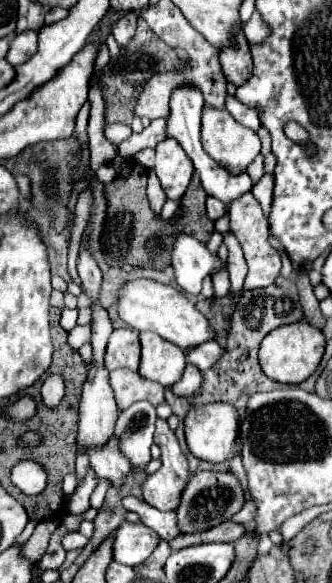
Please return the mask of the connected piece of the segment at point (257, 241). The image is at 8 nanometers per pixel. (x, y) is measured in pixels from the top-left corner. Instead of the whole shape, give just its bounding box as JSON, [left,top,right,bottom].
[230,192,280,292]

